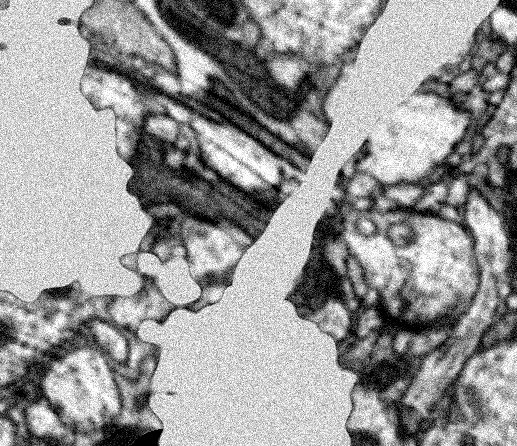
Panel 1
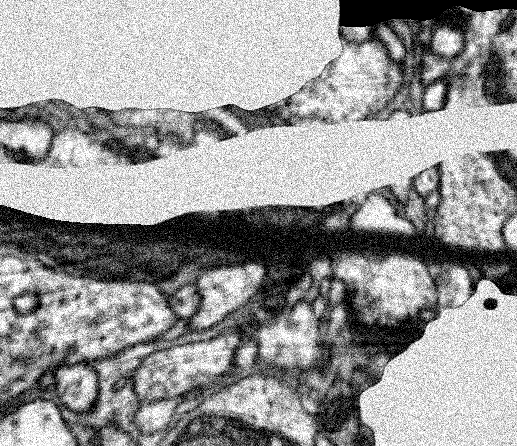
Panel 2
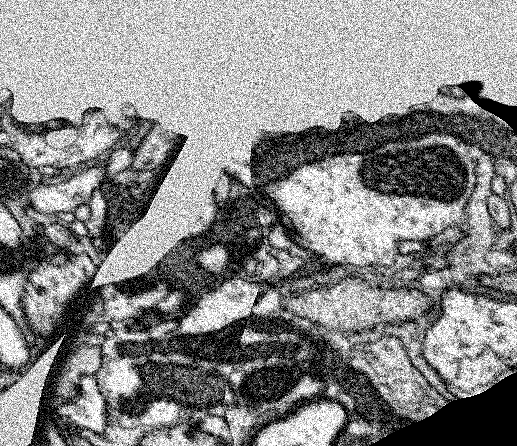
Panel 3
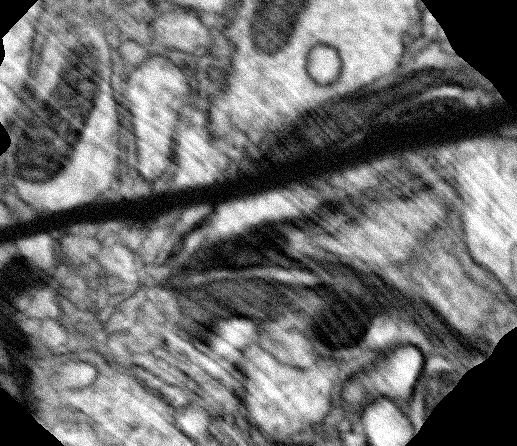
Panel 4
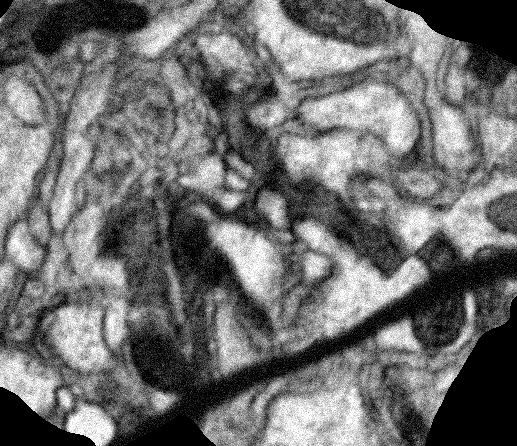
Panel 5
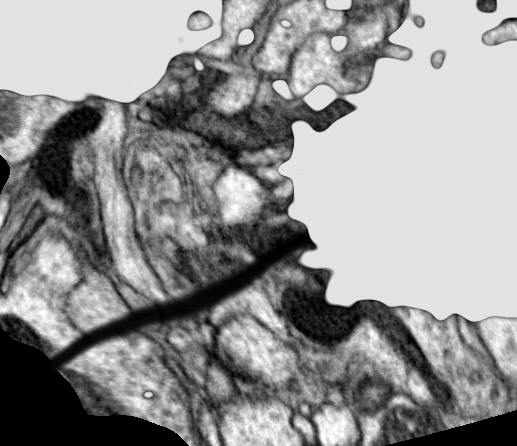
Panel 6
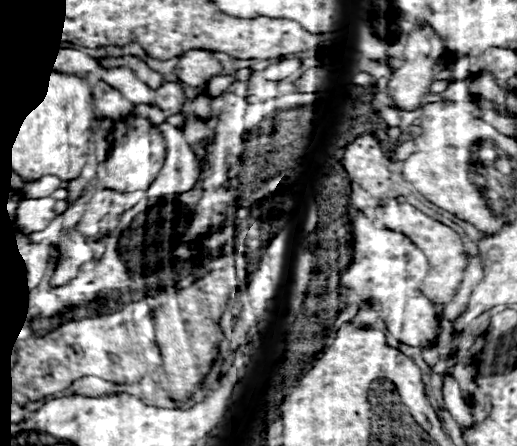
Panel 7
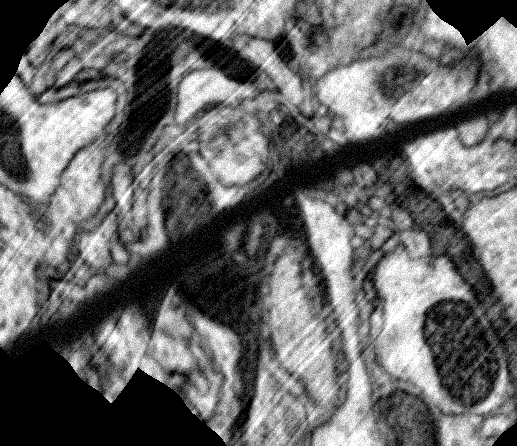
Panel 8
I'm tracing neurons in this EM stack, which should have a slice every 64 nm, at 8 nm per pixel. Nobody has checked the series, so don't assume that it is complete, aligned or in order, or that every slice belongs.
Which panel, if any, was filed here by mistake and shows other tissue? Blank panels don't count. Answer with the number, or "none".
none

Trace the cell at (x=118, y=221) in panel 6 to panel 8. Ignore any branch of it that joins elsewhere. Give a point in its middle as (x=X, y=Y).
(x=214, y=85)

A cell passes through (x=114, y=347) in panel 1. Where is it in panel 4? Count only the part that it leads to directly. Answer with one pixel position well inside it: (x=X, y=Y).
(x=183, y=33)

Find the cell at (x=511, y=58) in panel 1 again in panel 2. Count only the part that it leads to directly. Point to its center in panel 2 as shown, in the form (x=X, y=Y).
(x=435, y=97)

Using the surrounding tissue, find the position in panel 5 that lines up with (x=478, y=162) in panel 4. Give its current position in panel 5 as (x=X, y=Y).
(x=342, y=411)

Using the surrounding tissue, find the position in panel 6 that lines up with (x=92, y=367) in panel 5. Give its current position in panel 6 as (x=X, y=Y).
(x=293, y=374)

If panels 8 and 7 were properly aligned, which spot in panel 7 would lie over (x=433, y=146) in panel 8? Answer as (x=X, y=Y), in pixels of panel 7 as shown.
(x=395, y=269)

